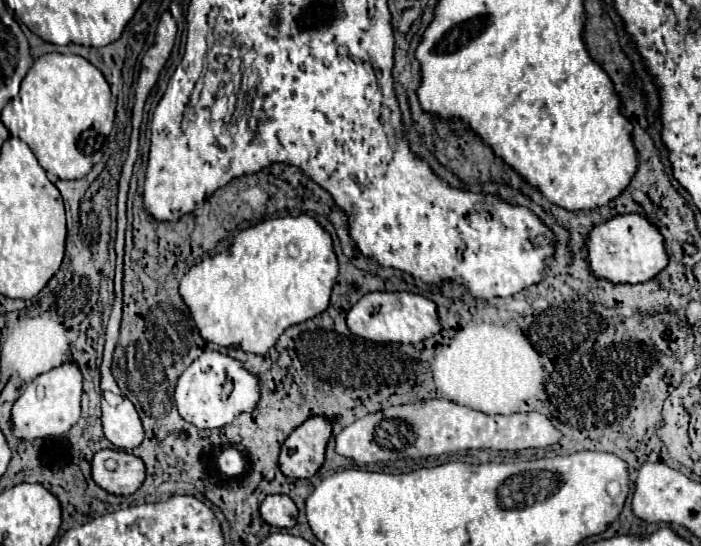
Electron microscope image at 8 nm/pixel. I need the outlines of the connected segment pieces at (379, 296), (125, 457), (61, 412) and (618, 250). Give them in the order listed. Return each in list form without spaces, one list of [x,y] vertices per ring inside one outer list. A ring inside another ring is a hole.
[[[370,292],[362,296],[348,312],[346,326],[352,334],[372,342],[416,344],[440,332],[436,304],[410,292]]]
[[[100,450],[92,458],[92,478],[94,482],[116,496],[134,494],[144,482],[142,460],[124,450]],[[106,460],[116,460],[116,470],[106,468]]]
[[[70,362],[48,374],[40,374],[14,402],[10,410],[12,434],[22,440],[36,440],[46,436],[60,436],[68,432],[80,418],[80,394],[82,394],[82,372]]]
[[[620,214],[604,224],[598,224],[586,236],[586,262],[594,276],[604,278],[612,284],[640,284],[654,278],[666,264],[662,236],[656,226],[638,214]]]

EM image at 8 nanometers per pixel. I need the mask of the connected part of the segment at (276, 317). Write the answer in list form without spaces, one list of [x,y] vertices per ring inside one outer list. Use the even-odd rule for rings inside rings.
[[[306,214],[298,218],[274,218],[242,230],[226,252],[192,266],[180,282],[180,296],[190,308],[198,334],[206,342],[226,348],[234,346],[248,354],[266,354],[286,328],[306,322],[328,308],[336,274],[338,262],[332,250],[332,238],[314,218]],[[288,244],[294,244],[296,256],[288,252]]]

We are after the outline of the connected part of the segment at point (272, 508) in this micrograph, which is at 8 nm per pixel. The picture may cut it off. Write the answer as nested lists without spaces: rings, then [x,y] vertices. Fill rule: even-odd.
[[[272,494],[272,496],[266,496],[264,502],[260,504],[260,514],[270,526],[292,528],[296,524],[298,508],[290,496]]]

